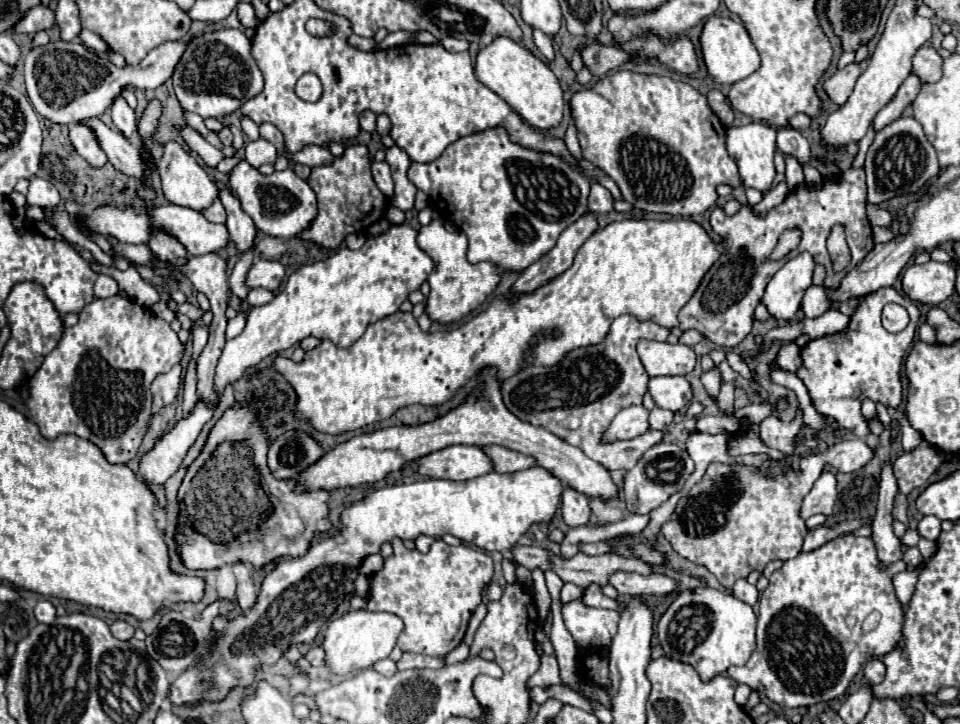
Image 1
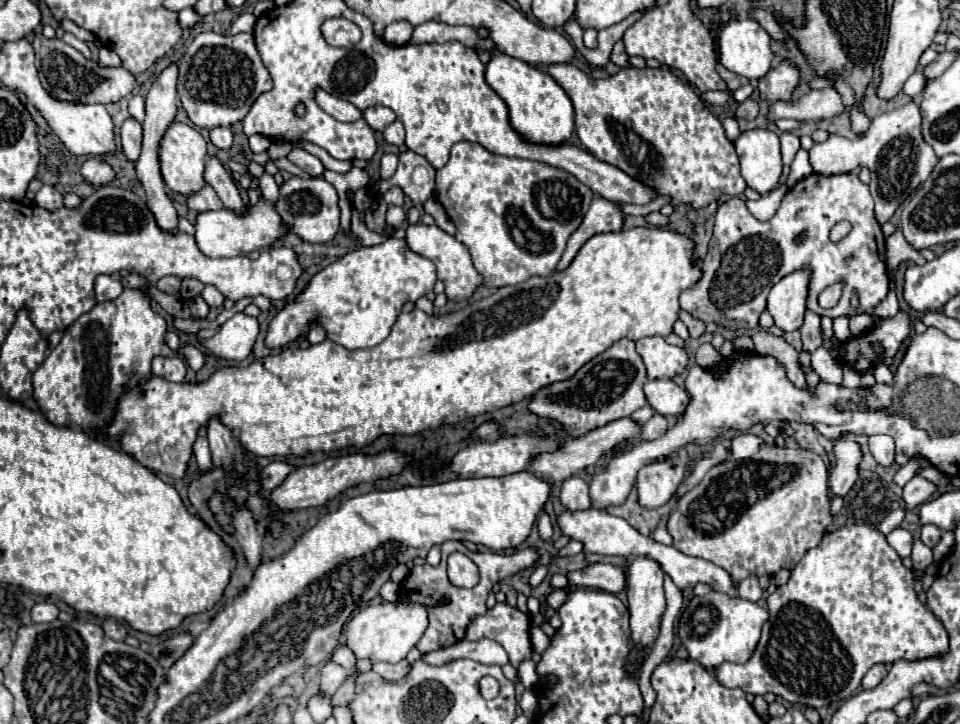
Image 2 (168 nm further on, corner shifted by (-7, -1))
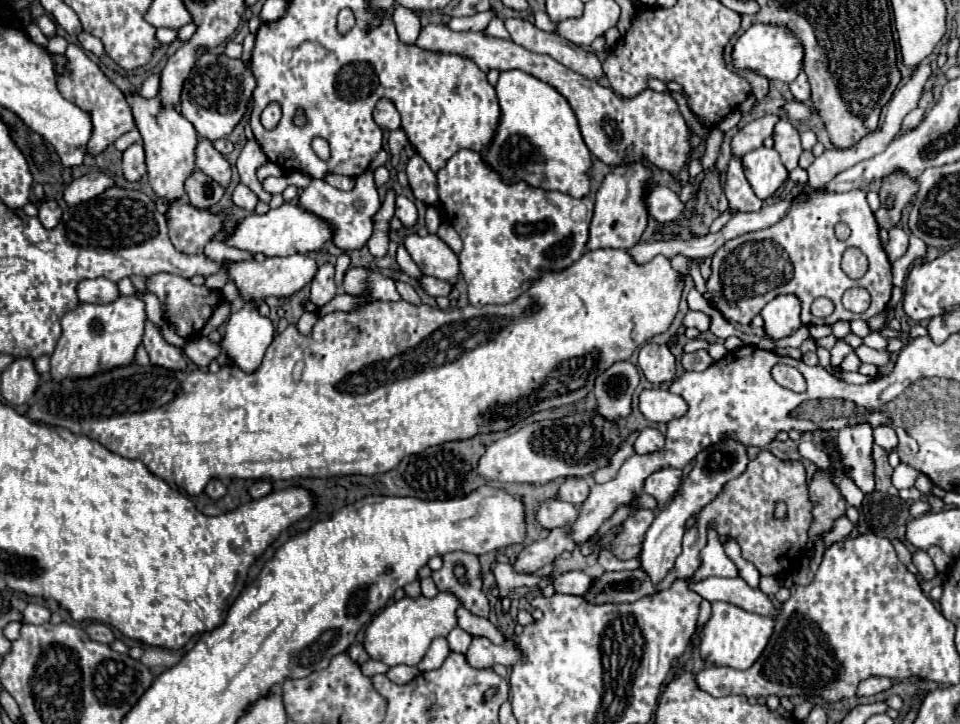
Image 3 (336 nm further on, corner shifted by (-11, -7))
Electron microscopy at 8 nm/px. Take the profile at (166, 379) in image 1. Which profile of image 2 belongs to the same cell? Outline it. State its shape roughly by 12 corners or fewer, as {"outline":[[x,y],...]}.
{"outline":[[155,357],[153,375],[171,383],[185,379],[185,361]]}

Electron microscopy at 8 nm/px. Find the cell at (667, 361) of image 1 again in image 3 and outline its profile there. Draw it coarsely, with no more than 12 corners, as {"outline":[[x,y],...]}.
{"outline":[[645,343],[637,365],[653,385],[675,379],[667,345]]}

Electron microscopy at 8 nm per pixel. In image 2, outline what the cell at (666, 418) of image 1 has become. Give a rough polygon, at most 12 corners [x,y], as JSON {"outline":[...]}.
{"outline":[[655,413],[641,433],[641,441],[653,441],[667,433],[669,423]]}

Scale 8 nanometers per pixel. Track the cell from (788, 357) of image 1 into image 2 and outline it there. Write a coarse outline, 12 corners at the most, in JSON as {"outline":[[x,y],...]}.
{"outline":[[817,347],[811,367],[821,381],[841,383],[843,373],[835,357]]}

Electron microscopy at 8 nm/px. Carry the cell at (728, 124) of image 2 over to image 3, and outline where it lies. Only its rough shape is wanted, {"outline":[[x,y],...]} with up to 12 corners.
{"outline":[[739,159],[729,161],[723,191],[733,211],[759,211]]}

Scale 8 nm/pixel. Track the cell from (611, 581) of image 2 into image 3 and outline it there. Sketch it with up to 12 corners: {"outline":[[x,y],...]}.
{"outline":[[569,571],[553,579],[555,593],[583,595],[591,577]]}

